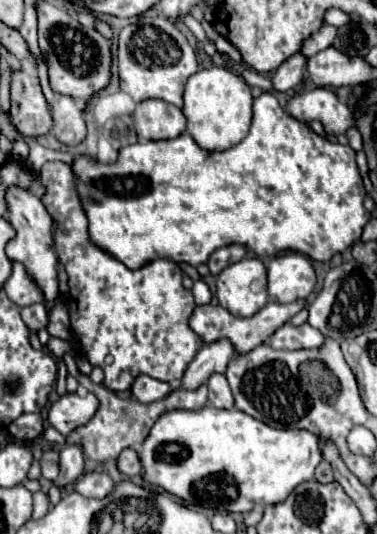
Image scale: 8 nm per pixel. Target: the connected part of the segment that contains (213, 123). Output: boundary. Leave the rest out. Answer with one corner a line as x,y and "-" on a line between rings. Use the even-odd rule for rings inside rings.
210,67
194,73
184,91
184,115
188,119
186,131
194,137
194,141
208,151
228,149
240,143
250,129
252,123
252,103
254,97
250,93
248,83
232,73
228,67

